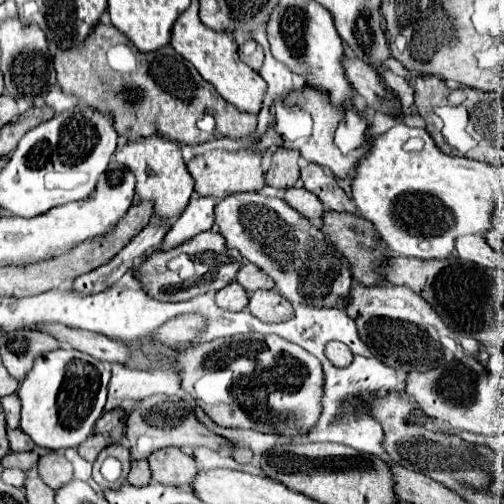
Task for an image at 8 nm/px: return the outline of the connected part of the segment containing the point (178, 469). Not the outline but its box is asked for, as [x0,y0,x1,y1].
[147,447,197,485]

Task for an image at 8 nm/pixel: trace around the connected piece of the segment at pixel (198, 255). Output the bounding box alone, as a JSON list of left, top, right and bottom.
[133,231,243,301]

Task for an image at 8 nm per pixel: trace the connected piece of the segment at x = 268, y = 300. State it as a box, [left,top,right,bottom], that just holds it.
[247,289,295,323]

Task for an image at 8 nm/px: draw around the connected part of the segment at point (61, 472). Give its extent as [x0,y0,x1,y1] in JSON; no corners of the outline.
[37,451,73,489]

